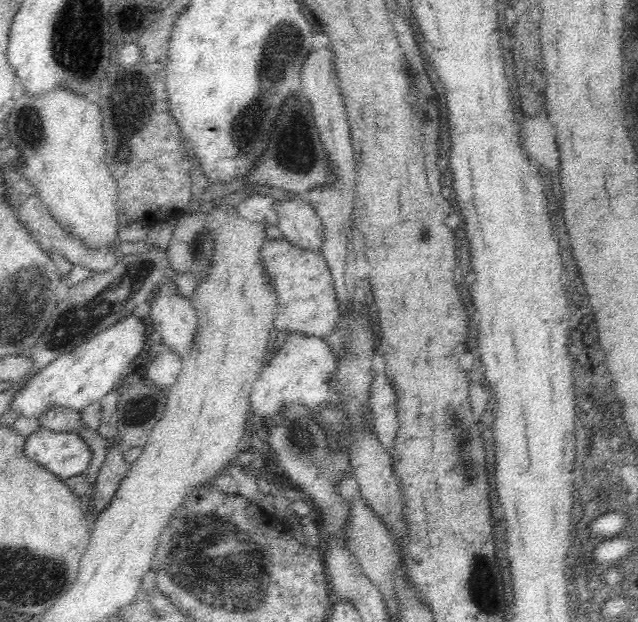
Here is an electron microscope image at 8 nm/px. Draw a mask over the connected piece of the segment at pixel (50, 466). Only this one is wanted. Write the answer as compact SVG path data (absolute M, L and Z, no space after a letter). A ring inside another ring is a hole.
M39 427L26 437L23 456L33 460L39 466L43 466L47 472L62 480L86 472L87 466L91 463L91 451L79 434L57 433L43 427Z

